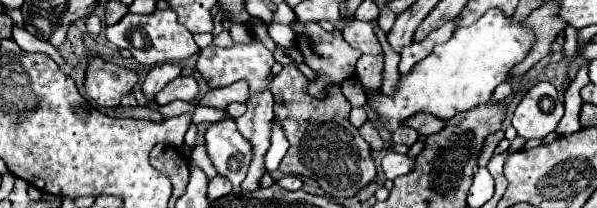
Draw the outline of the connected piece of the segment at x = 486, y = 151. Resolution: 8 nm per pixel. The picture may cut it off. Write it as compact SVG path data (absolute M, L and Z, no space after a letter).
M496 131L496 133L490 133L490 135L486 137L484 147L482 147L482 153L480 153L480 157L478 157L478 167L486 167L486 165L488 165L494 149L498 147L498 143L500 143L502 139L504 139L504 131Z

